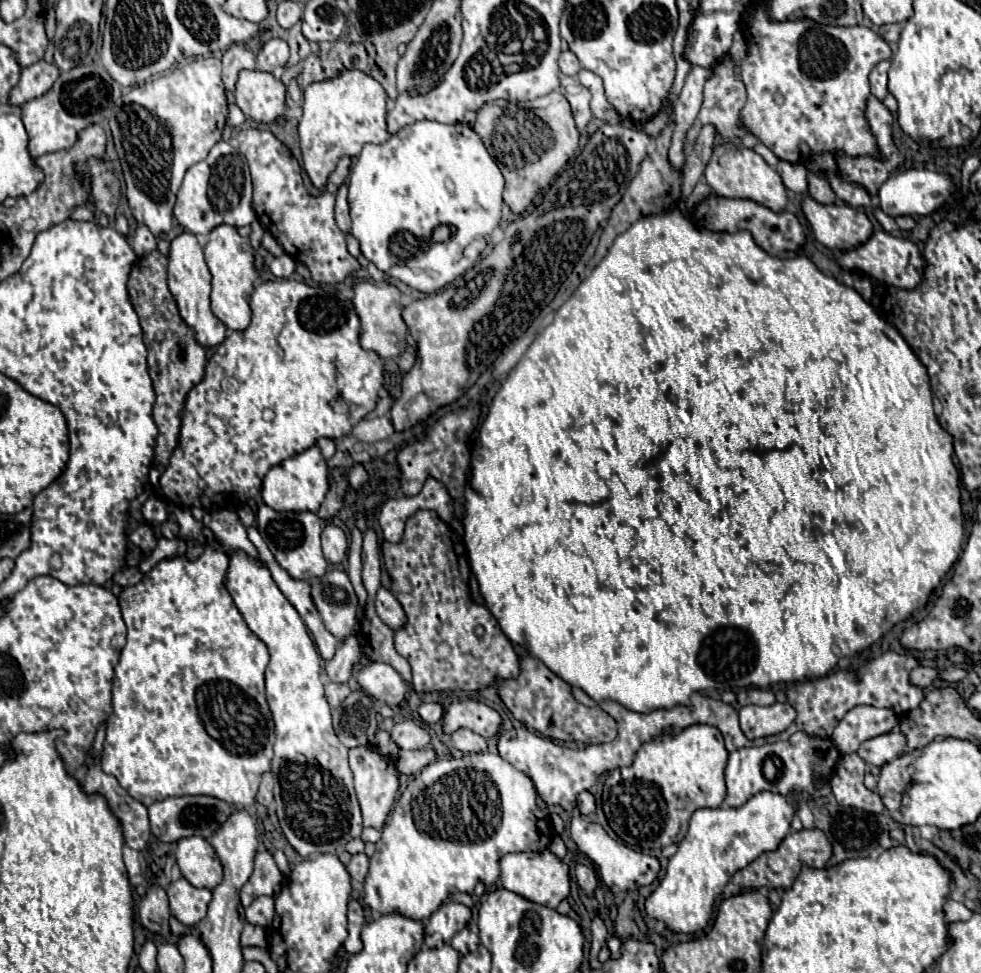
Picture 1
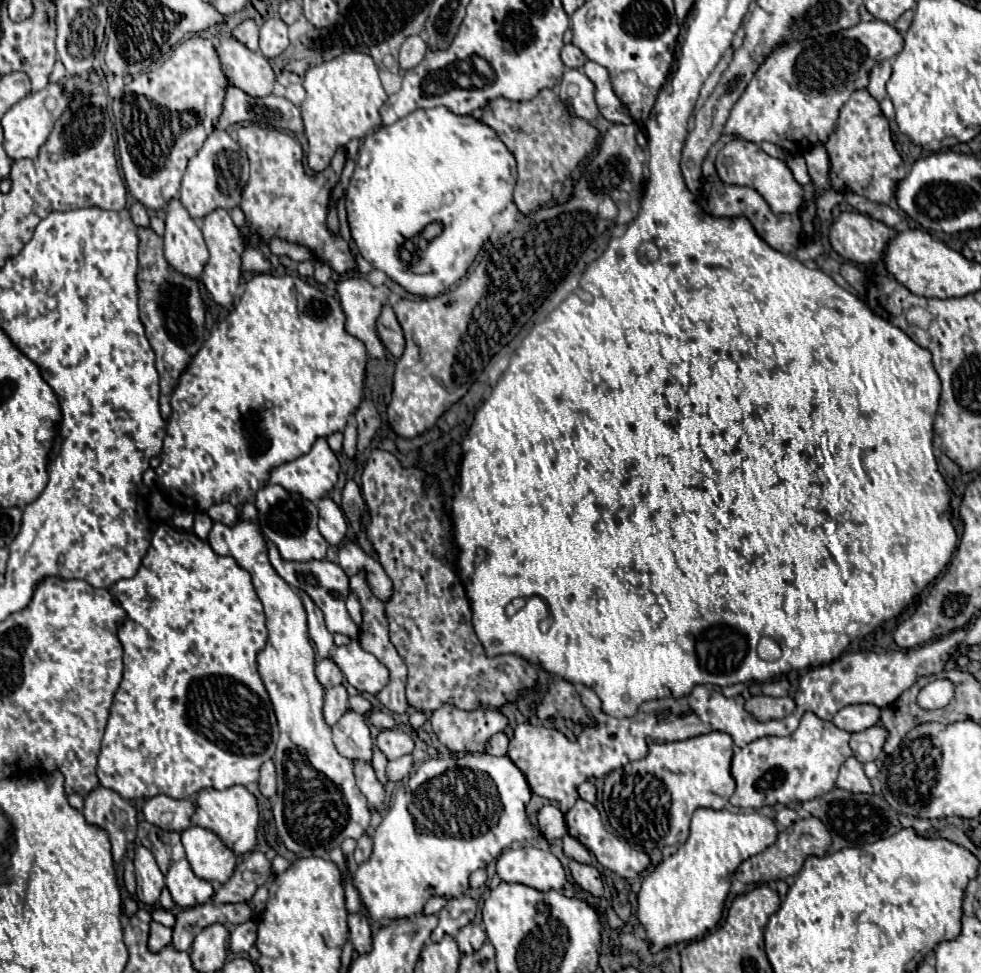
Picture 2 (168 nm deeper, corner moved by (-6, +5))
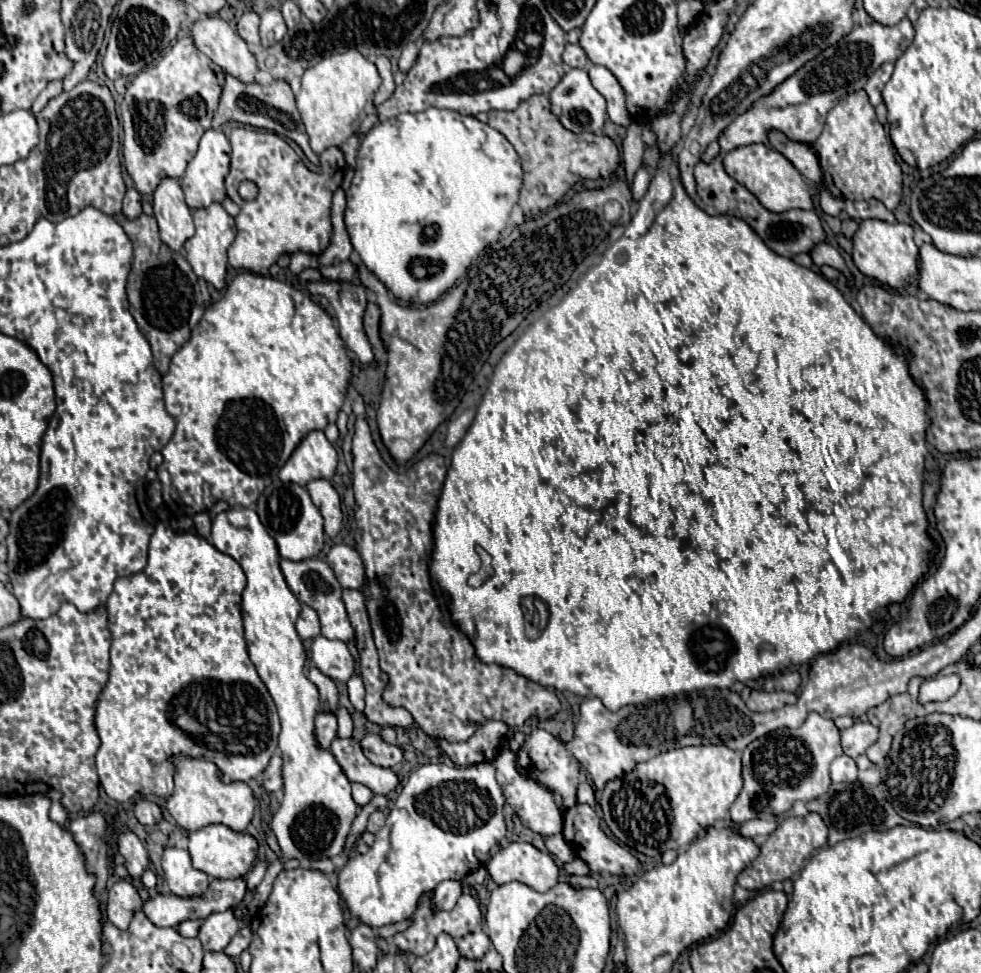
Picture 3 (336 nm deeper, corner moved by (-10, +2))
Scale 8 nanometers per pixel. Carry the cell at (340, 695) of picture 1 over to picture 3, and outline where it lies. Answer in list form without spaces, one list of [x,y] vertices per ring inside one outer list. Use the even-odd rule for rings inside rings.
[[[318,712],[314,718],[314,738],[322,750],[328,750],[336,738],[336,716],[330,712]]]

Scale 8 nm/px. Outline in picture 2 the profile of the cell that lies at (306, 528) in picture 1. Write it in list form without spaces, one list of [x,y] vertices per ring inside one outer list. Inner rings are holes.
[[[266,485],[264,489],[258,491],[254,505],[258,509],[258,521],[260,521],[264,535],[272,543],[276,543],[282,559],[304,563],[310,559],[326,557],[328,543],[324,541],[324,537],[318,531],[318,507],[312,501],[308,501],[296,493],[288,493],[278,485]]]

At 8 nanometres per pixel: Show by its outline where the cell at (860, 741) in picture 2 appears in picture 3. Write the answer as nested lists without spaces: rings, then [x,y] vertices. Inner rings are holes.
[[[854,722],[854,726],[840,732],[840,744],[846,756],[856,758],[858,754],[864,754],[868,746],[872,746],[878,740],[878,728],[870,722]]]

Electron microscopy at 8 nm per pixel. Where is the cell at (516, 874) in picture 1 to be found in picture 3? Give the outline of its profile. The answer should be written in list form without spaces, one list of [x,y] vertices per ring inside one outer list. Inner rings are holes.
[[[512,842],[496,852],[486,870],[496,884],[518,880],[536,892],[546,892],[558,882],[558,866],[548,852],[540,852],[528,842]]]

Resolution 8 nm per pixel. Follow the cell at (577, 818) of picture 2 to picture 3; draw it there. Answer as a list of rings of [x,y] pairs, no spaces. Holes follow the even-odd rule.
[[[576,804],[572,806],[564,816],[564,838],[568,846],[574,850],[578,858],[582,858],[592,872],[610,872],[610,874],[636,874],[640,870],[638,860],[632,856],[626,846],[620,846],[617,841],[608,838],[600,828],[600,818],[588,804]]]

